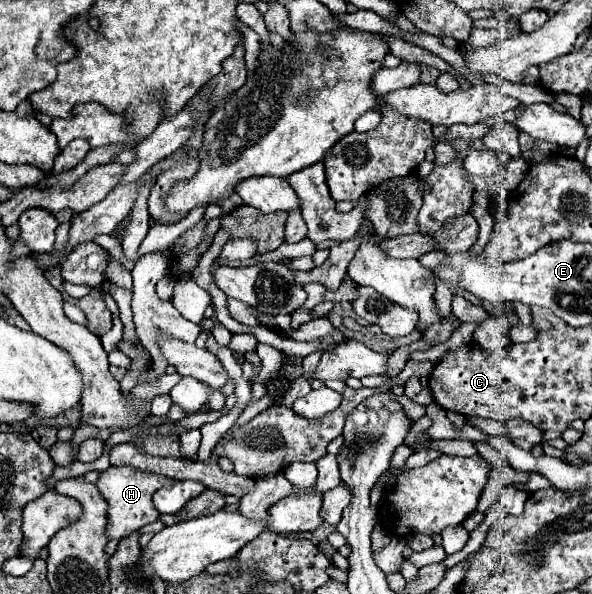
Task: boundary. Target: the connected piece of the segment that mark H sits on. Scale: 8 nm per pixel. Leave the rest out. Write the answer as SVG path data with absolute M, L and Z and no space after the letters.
M110 466L108 470L100 472L100 478L96 480L96 488L108 502L108 536L110 538L124 538L142 526L156 522L158 512L152 504L152 496L156 490L160 490L164 484L168 484L166 476L154 474L154 472L140 472L138 468L128 466Z

